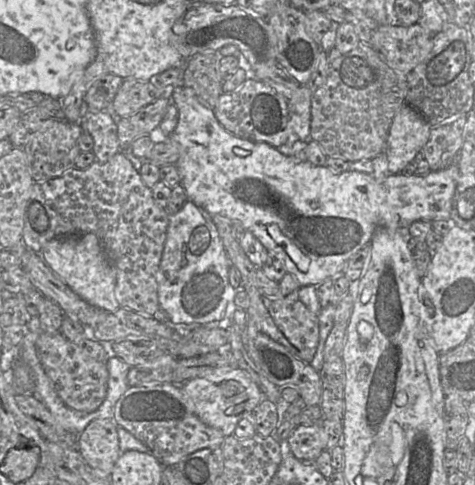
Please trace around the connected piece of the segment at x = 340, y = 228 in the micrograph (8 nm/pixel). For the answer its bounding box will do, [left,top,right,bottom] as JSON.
[168,86,459,287]

